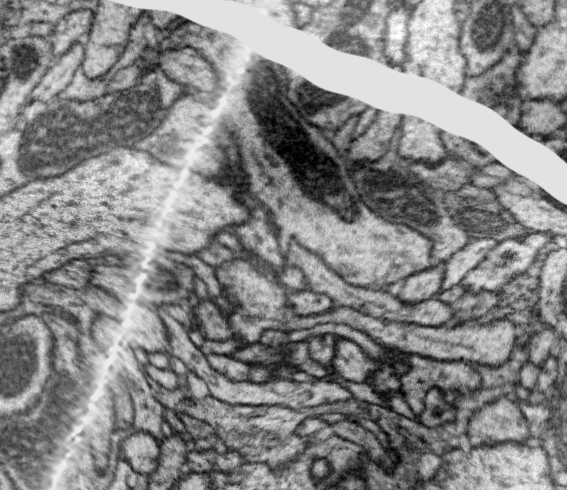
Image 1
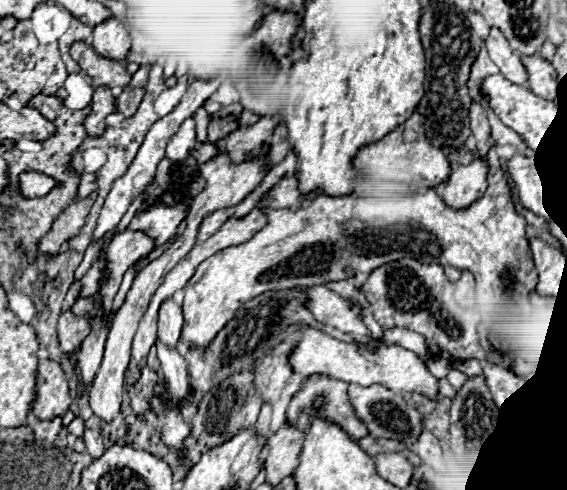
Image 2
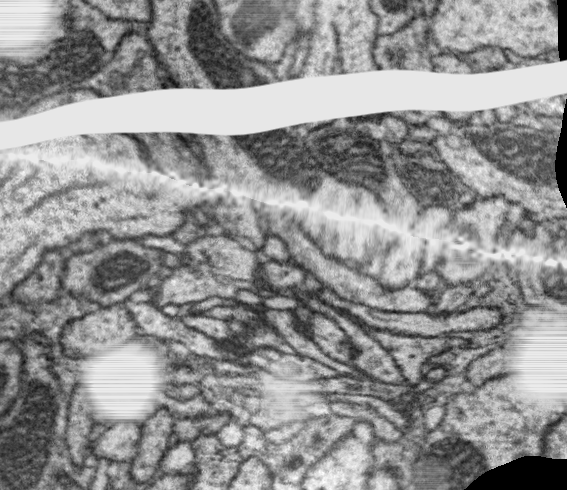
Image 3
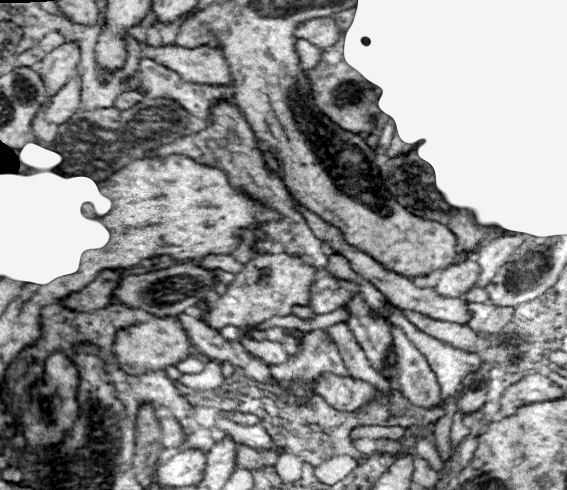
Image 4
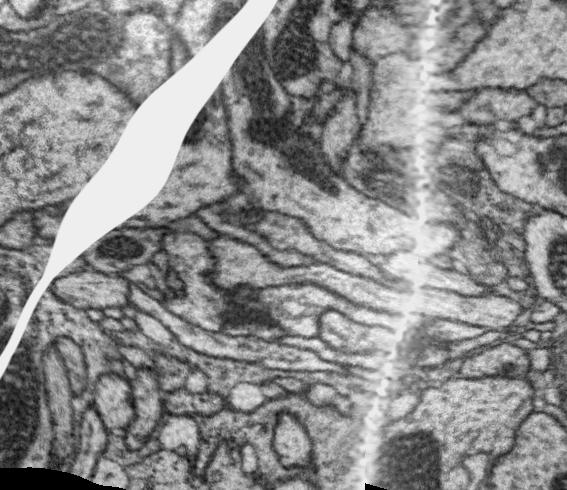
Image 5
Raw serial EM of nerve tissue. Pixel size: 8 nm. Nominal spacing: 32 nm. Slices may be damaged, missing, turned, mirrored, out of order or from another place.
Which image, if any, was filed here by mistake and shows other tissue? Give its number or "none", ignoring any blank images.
none

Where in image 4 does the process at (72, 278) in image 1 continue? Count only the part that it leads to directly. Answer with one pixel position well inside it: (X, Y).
(99, 295)

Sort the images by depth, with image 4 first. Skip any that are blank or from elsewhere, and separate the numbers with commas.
4, 3, 1, 2, 5

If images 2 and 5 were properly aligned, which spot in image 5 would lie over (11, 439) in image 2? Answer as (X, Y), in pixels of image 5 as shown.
(548, 380)

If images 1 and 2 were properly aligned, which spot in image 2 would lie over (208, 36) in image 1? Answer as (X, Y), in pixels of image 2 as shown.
(492, 211)

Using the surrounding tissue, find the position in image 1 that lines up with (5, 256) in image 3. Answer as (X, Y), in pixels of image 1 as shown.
(28, 257)

